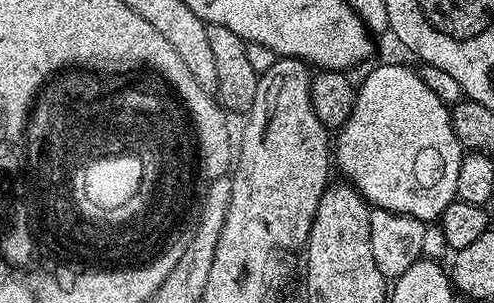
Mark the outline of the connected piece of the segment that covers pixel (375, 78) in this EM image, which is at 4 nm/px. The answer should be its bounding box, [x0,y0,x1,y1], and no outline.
[334,66,464,224]

